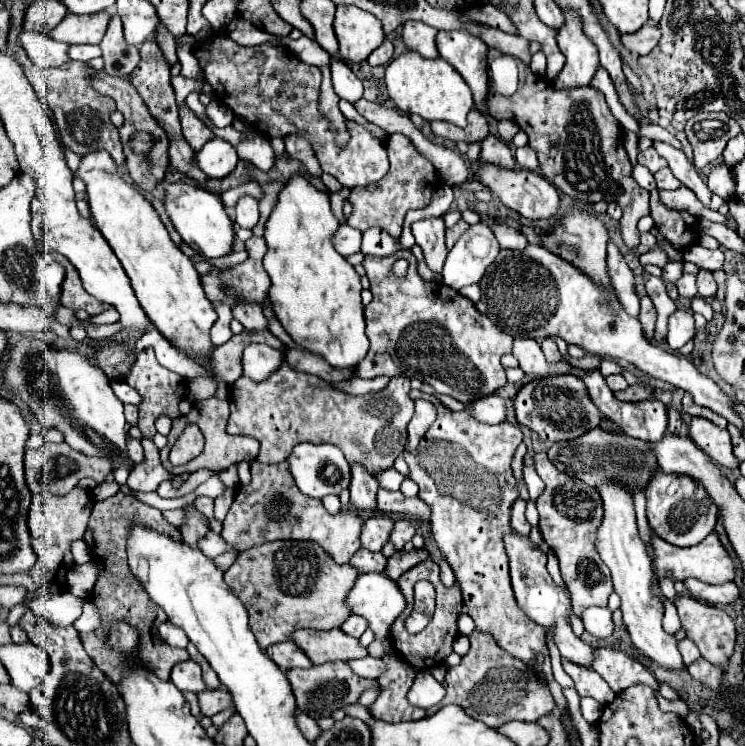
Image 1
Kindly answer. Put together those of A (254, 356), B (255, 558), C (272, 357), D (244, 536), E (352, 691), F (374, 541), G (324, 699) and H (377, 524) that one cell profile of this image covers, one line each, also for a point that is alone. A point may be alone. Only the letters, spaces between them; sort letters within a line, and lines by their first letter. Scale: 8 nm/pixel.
A C
B
D
E G
F H

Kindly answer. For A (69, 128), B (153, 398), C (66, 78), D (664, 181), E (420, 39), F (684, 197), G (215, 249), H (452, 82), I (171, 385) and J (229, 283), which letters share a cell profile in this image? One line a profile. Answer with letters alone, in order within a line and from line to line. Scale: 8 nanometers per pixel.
A C
B I
D
E
F
G
H
J

